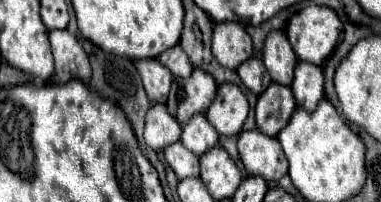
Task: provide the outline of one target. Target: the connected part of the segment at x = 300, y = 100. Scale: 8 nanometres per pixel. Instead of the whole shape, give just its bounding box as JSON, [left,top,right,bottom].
[292,62,324,112]

